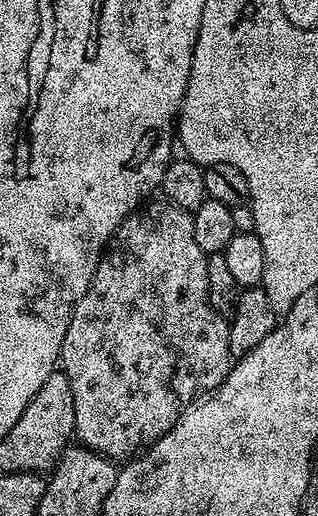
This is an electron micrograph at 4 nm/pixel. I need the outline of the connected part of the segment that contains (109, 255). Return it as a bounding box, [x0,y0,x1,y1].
[61,199,233,459]

